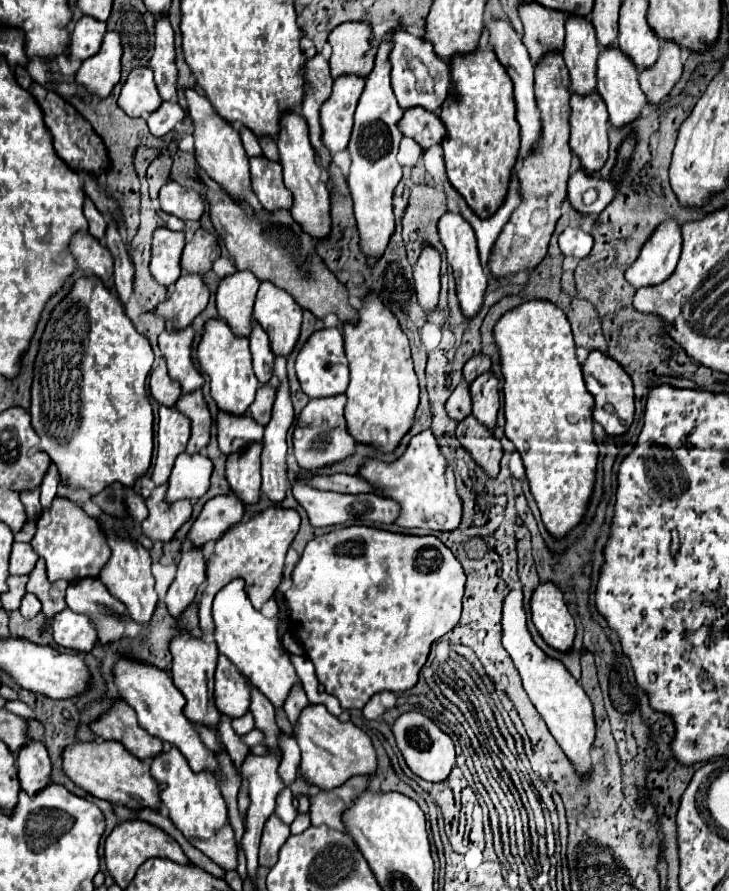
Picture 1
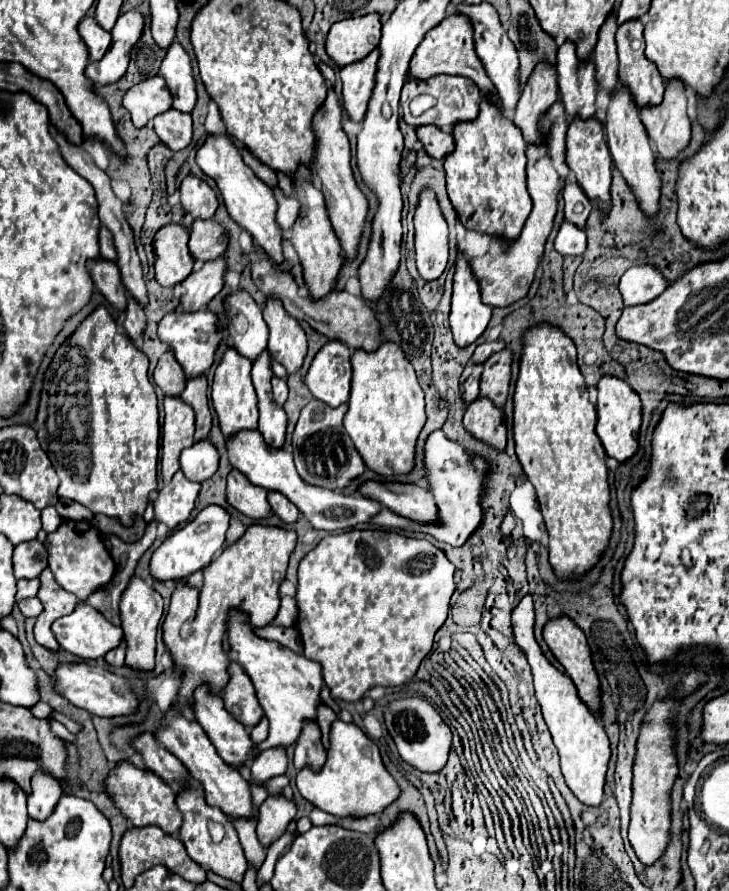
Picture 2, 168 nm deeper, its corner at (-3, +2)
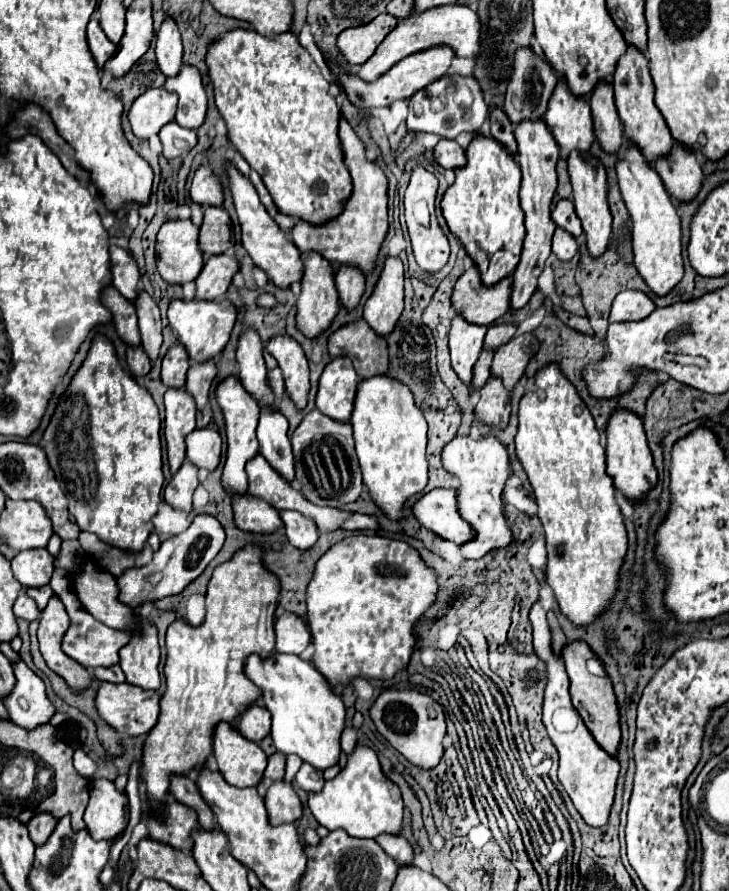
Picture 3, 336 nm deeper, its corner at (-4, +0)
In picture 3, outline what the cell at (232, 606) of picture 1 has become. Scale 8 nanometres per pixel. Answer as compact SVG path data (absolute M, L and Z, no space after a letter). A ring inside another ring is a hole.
M256 654L246 662L246 676L262 690L264 706L272 714L272 740L278 752L296 754L318 770L338 764L340 734L346 726L346 708L322 674L308 662L292 654L272 654L268 660Z

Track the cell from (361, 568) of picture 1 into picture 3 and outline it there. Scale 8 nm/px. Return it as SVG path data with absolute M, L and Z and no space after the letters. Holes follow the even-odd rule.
M348 536L342 542L334 544L316 564L314 570L314 578L308 584L308 622L310 622L310 634L314 640L314 666L320 670L320 674L326 676L326 680L330 684L350 684L352 678L362 676L362 678L392 678L398 670L406 668L412 648L416 644L414 636L412 636L412 626L414 622L420 618L420 614L434 602L438 592L438 584L436 584L436 574L432 568L428 568L422 558L418 556L418 552L414 548L410 548L406 542L400 540L390 540L390 538L382 538L382 536Z

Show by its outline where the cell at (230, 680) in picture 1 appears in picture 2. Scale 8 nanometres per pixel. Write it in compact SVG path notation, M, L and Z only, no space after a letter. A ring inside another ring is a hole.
M231 660L227 672L229 672L229 682L221 690L221 698L225 702L225 708L243 726L253 728L263 716L263 708L257 702L253 682L249 680L245 670L235 660Z

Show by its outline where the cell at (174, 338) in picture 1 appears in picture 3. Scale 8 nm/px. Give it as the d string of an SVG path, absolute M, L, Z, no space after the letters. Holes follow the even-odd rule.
M174 298L168 306L168 322L174 330L174 334L178 336L178 340L186 346L190 362L198 364L198 362L206 362L210 358L214 358L218 352L224 350L230 332L234 328L236 322L236 308L230 300L222 298L222 300L178 300Z

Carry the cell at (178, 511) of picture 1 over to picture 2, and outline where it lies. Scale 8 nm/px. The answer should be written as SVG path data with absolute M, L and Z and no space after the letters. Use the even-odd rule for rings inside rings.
M179 470L173 476L173 480L159 490L157 500L153 502L155 520L163 522L169 530L173 530L181 522L185 522L189 518L191 510L195 508L195 498L199 494L199 488L201 488L201 484L187 480L183 476L183 472Z

